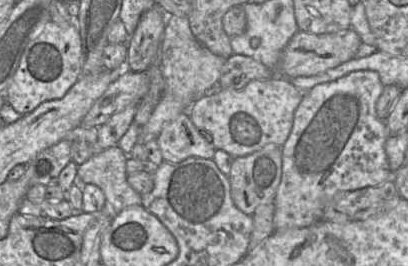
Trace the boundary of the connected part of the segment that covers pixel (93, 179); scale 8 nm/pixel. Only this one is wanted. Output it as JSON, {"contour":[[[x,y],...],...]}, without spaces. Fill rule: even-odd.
{"contour":[[[112,146],[94,155],[79,165],[77,169],[79,179],[86,184],[95,185],[103,191],[107,206],[111,208],[114,215],[128,207],[141,206],[142,195],[134,190],[127,181],[126,163],[129,158],[129,155],[121,148]]]}

